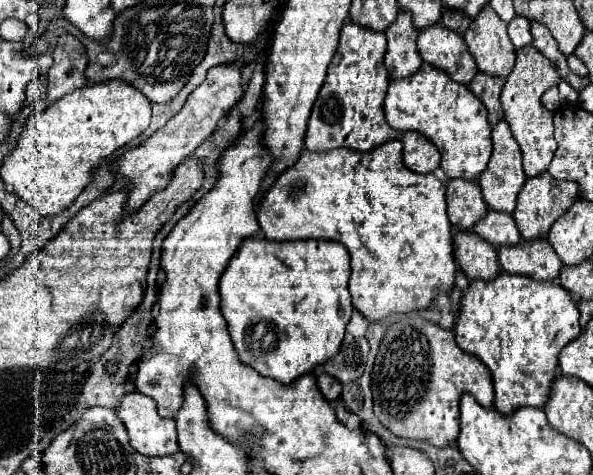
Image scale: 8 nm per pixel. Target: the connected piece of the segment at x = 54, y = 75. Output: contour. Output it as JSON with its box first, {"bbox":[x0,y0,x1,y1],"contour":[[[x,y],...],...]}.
{"bbox":[47,33,87,103],"contour":[[[69,33],[59,37],[53,53],[53,65],[47,71],[47,103],[55,103],[65,93],[87,85],[87,61],[87,49],[77,37]]]}

